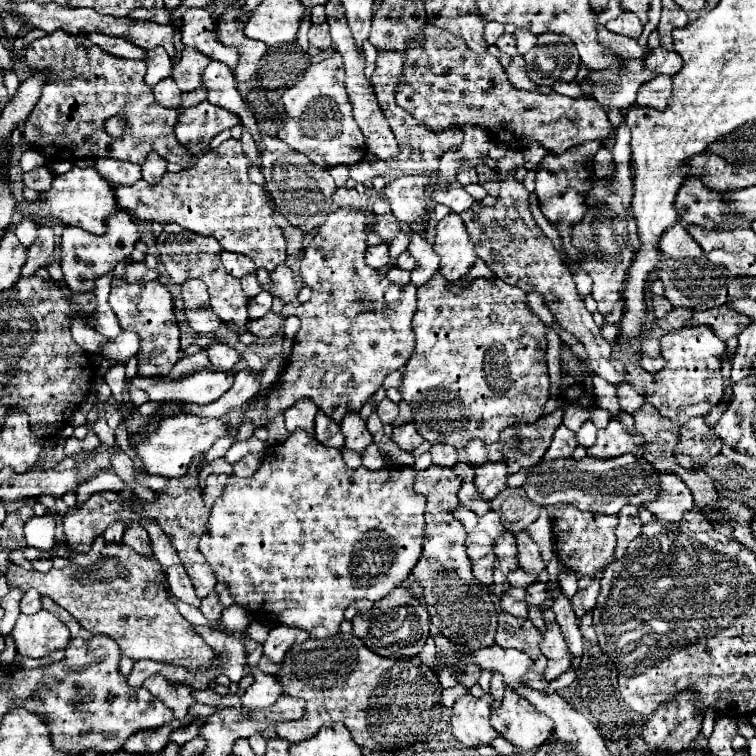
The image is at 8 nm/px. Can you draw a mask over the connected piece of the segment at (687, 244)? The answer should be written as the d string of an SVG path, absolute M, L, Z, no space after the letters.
M678 222L664 236L660 238L660 250L666 258L698 258L704 254L704 250L692 240L688 230Z

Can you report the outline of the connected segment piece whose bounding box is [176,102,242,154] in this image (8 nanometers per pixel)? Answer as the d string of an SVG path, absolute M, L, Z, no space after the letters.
M200 102L198 106L182 110L176 124L176 138L186 144L192 154L198 154L208 148L210 140L218 132L240 124L242 122L234 112L228 112L208 102Z

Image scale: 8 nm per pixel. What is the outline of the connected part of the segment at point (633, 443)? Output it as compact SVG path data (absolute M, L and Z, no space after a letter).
M612 418L604 430L598 430L598 440L592 448L588 448L588 456L596 458L614 458L620 454L644 454L646 440L642 434L630 434L626 432L624 424L618 418Z

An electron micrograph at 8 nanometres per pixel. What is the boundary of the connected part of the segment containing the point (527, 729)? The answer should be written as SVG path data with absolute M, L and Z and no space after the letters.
M506 686L502 706L492 714L492 728L522 750L534 750L550 738L552 720L538 712L514 688Z

